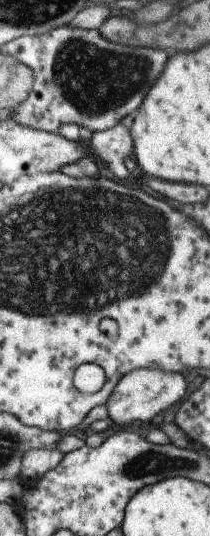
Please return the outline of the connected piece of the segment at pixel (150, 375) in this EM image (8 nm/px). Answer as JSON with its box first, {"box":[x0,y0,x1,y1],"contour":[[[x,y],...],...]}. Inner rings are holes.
{"box":[103,368,190,430],"contour":[[[138,368],[128,371],[117,379],[112,393],[103,404],[111,429],[119,430],[130,421],[146,423],[156,413],[162,413],[170,405],[178,403],[182,397],[184,398],[188,379],[190,377],[183,374],[160,371],[160,369]]]}

